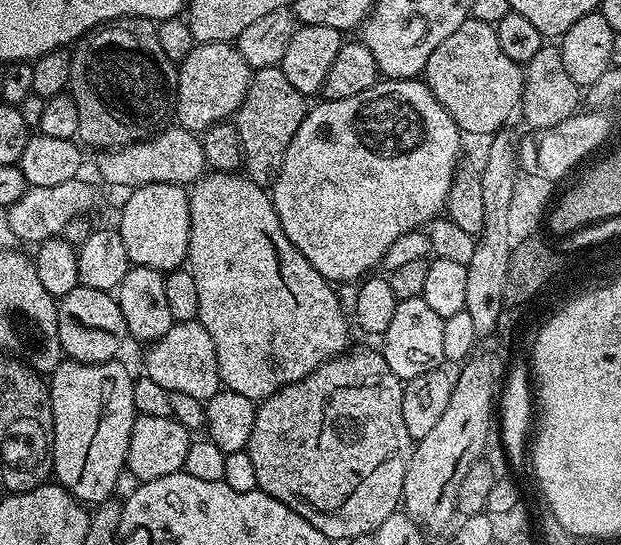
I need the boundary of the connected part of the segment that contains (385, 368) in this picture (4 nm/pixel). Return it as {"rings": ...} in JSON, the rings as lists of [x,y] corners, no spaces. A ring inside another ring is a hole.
{"rings":[[[348,349],[337,358],[331,358],[328,362],[323,362],[309,376],[297,380],[288,386],[282,386],[273,396],[263,399],[258,403],[253,420],[253,436],[249,436],[249,444],[246,452],[249,460],[253,460],[253,468],[257,471],[257,487],[265,491],[269,496],[281,500],[289,508],[296,510],[305,520],[310,520],[313,514],[325,516],[329,512],[341,512],[339,508],[345,510],[345,504],[357,494],[361,484],[377,474],[389,460],[387,458],[397,458],[401,454],[401,446],[405,440],[412,440],[409,436],[409,428],[405,428],[405,416],[401,414],[401,400],[403,399],[404,383],[395,375],[393,368],[384,360],[382,353],[375,350],[354,350]]]}

